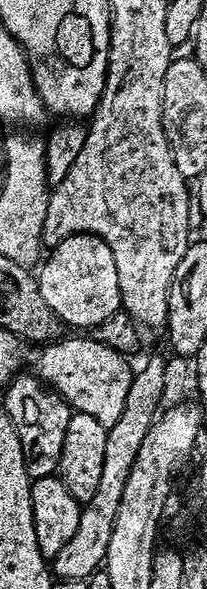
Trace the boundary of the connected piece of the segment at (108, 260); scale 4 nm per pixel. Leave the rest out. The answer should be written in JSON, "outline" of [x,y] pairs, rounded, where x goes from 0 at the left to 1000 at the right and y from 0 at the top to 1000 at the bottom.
{"outline":[[[343,399],[285,413],[275,419],[246,421],[232,441],[208,441],[184,460],[184,479],[203,511],[242,518],[242,525],[295,545],[295,550],[348,555],[425,555],[459,559],[478,548],[512,545],[536,535],[585,526],[580,486],[570,484],[570,457],[551,450],[551,430],[531,430],[531,416],[493,409],[469,399]]]}

